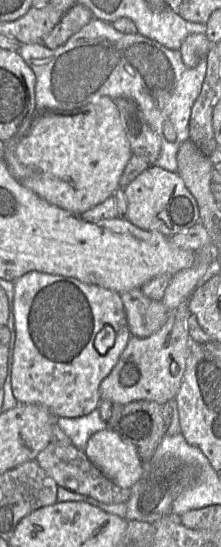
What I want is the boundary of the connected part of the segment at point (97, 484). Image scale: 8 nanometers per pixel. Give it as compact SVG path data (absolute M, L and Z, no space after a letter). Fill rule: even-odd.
M51 442L37 455L35 461L58 486L69 491L86 495L106 504L126 503L130 498L130 489L121 488L110 481L88 459L85 453L77 449L73 444L61 446Z

